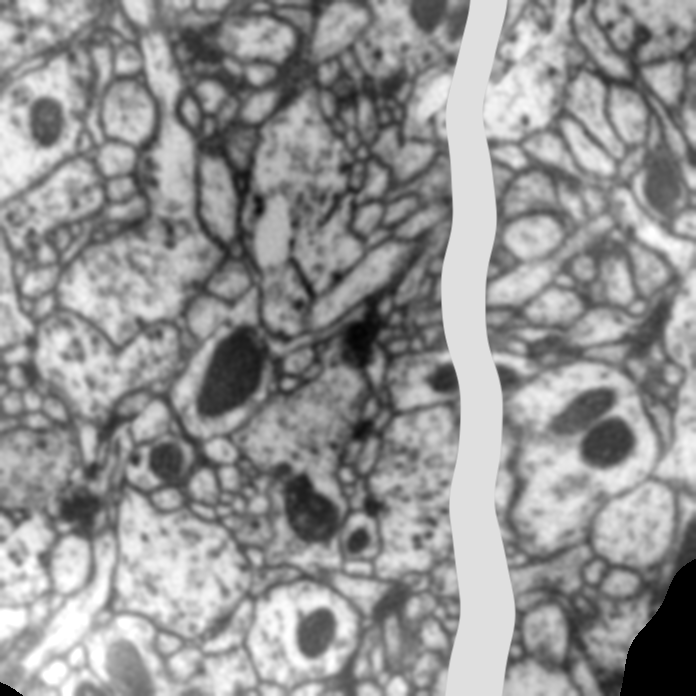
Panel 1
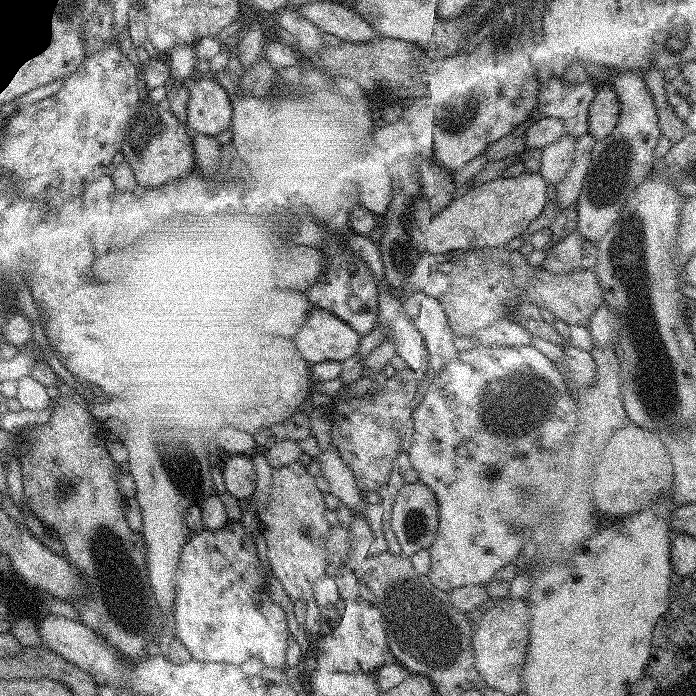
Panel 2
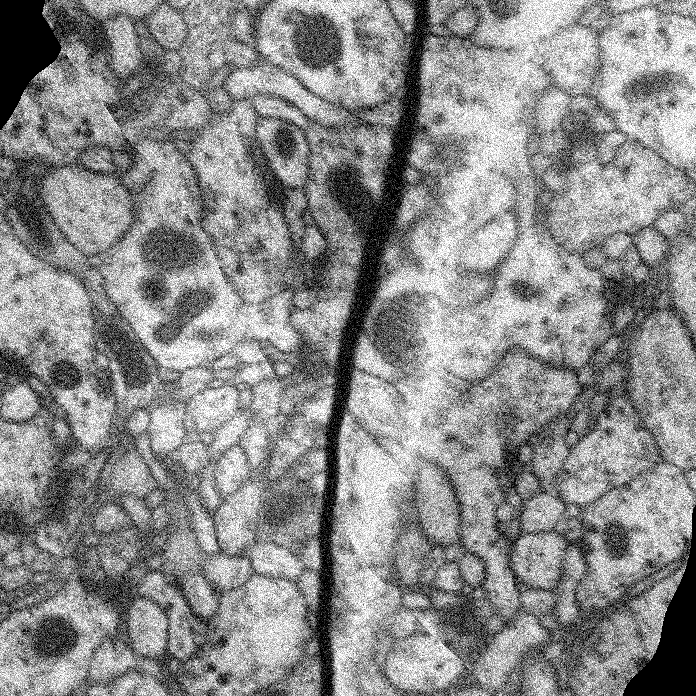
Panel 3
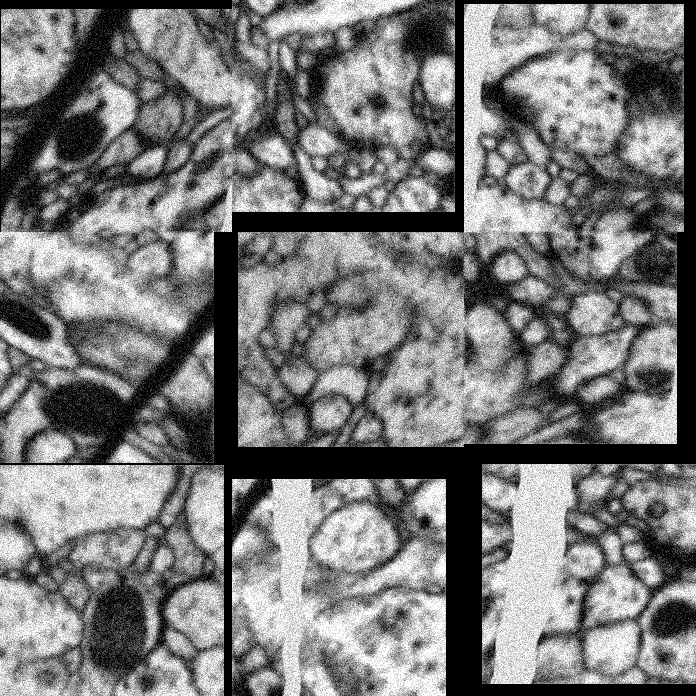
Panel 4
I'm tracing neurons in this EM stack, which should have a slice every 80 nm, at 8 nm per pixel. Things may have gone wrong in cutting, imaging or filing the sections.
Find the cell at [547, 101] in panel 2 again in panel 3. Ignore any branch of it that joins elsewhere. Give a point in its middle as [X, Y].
[187, 631]

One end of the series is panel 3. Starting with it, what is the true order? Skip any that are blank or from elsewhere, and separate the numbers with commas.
3, 1, 4, 2

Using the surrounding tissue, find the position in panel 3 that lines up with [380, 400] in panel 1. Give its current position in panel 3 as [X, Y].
[297, 310]

